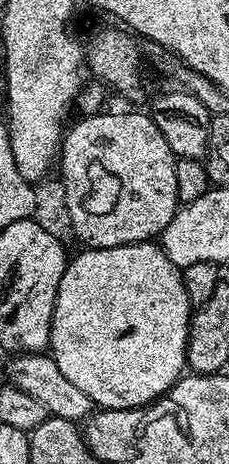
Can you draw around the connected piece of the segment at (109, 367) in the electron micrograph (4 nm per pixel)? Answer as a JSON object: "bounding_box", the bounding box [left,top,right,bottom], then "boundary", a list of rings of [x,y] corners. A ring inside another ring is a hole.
{"bounding_box":[49,241,192,411],"boundary":[[[147,241],[133,243],[132,245],[120,245],[119,247],[92,247],[82,249],[78,256],[71,258],[64,269],[64,277],[60,277],[60,289],[56,293],[56,305],[52,313],[52,329],[50,330],[49,354],[60,365],[60,373],[72,381],[83,391],[88,393],[91,404],[108,411],[120,409],[132,409],[133,407],[149,407],[155,399],[161,399],[167,391],[173,389],[175,383],[182,378],[187,370],[186,342],[190,336],[190,317],[192,308],[188,301],[188,293],[184,289],[182,272],[163,253],[157,242]]]}

